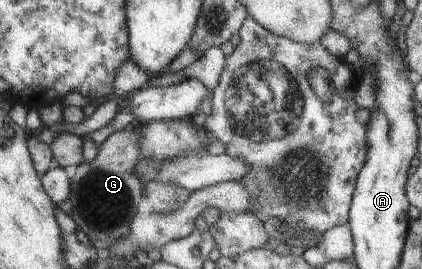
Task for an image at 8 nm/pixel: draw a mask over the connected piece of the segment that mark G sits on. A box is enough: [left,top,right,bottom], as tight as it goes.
[69,127,143,249]

